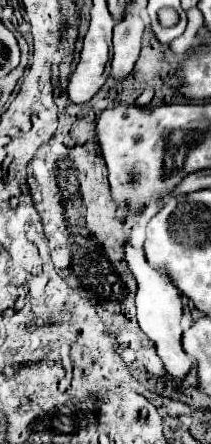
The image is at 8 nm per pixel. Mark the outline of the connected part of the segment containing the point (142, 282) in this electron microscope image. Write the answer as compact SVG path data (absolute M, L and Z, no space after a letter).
M131 243L123 245L125 249L125 261L129 271L133 273L135 281L137 281L137 297L135 297L135 305L137 305L137 321L141 331L155 343L157 347L157 355L163 359L167 373L173 379L183 379L189 369L191 369L191 359L185 355L183 347L181 347L181 317L183 317L183 303L181 303L181 291L173 285L173 279L169 277L169 273L165 273L165 269L153 269L145 257L145 251L141 247L135 247Z

